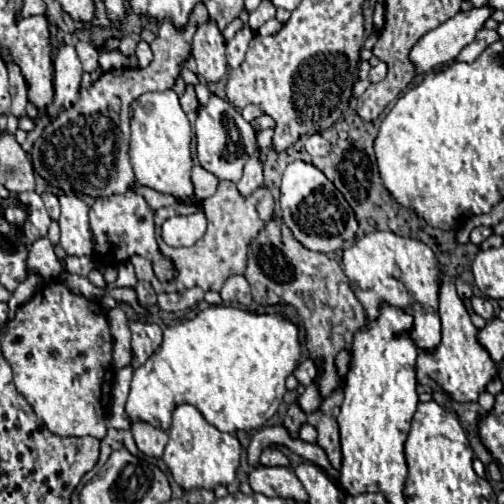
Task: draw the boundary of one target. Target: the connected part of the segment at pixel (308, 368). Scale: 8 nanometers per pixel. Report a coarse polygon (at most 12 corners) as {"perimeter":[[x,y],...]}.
{"perimeter":[[311,359],[299,363],[293,375],[301,385],[309,385],[315,377]]}

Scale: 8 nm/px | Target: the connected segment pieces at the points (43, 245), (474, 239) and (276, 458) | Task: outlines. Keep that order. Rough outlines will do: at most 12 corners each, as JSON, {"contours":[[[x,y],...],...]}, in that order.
{"contours":[[[41,237],[29,249],[31,269],[41,277],[65,277],[51,241]],[[475,227],[469,241],[481,245],[493,235],[491,227]],[[277,447],[261,453],[261,465],[283,465],[289,459]]]}

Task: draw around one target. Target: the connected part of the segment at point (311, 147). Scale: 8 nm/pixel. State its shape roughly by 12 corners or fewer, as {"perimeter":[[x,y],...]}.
{"perimeter":[[319,133],[305,137],[309,155],[327,155],[329,141]]}

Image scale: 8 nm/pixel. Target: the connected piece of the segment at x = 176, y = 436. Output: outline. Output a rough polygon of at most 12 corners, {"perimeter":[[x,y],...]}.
{"perimeter":[[193,405],[171,413],[163,453],[183,489],[235,481],[241,443]]}

